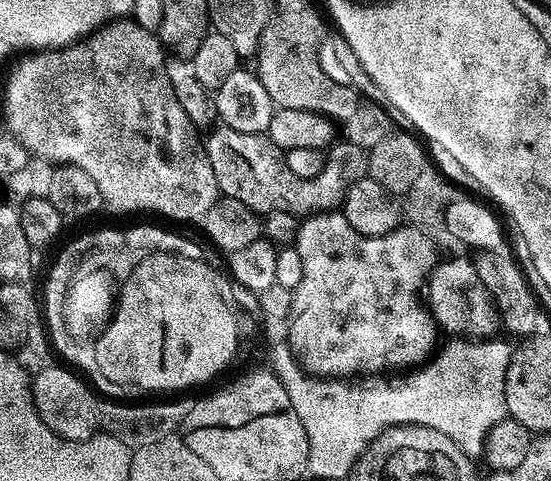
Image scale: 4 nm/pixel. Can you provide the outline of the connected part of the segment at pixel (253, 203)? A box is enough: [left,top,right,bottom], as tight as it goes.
[204,123,370,215]

